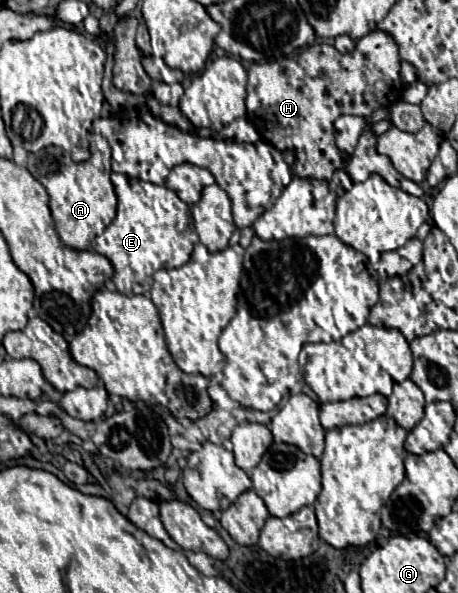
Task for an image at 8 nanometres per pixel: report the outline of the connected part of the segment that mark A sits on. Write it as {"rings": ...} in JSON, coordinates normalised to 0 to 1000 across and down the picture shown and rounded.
{"rings":[[[201,228],[199,263],[190,272],[162,275],[153,261],[131,248],[100,248],[61,261],[57,285],[83,302],[109,332],[109,356],[118,383],[140,413],[157,420],[192,420],[231,379],[253,366],[253,325],[245,319],[242,250],[223,228]]]}

